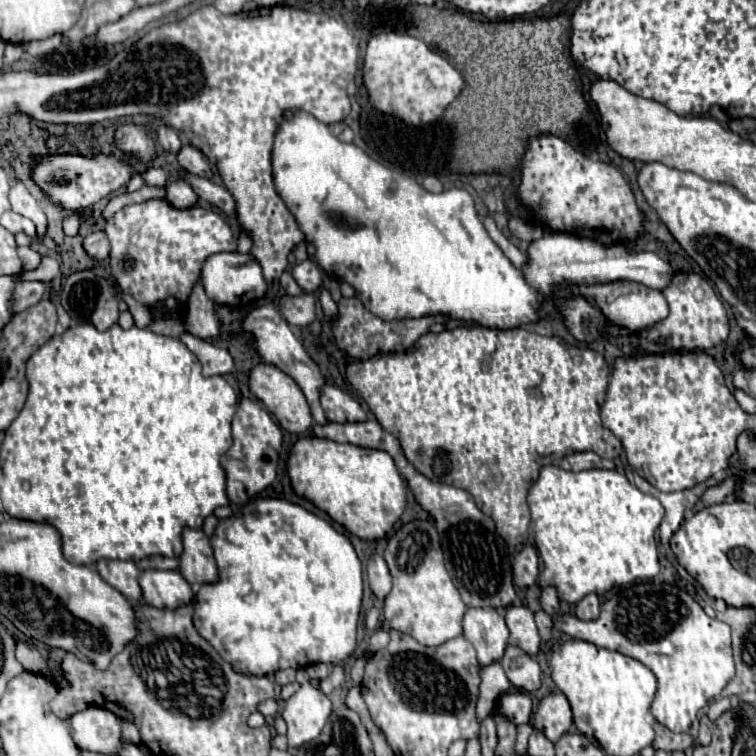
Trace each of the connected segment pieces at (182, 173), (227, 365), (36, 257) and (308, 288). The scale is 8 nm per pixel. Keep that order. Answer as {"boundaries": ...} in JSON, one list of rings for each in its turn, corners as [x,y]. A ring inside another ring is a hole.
{"boundaries":[[[[180,168],[176,174],[178,174],[180,178],[184,178],[202,200],[218,206],[218,208],[220,208],[224,214],[228,214],[230,218],[236,216],[236,212],[234,212],[234,198],[232,198],[232,194],[230,194],[224,186],[218,186],[218,184],[210,182],[208,178],[196,176],[196,174],[186,172],[186,170],[182,170],[182,168]]],[[[182,332],[180,342],[186,344],[188,350],[200,360],[204,376],[216,376],[216,374],[224,376],[234,368],[234,360],[228,354],[228,350],[222,350],[206,340],[200,340],[200,338],[192,336],[190,332]]],[[[20,248],[20,258],[24,260],[24,270],[30,270],[30,268],[36,268],[40,264],[40,254],[34,252],[32,248]]],[[[304,260],[296,264],[292,270],[292,276],[304,292],[314,292],[322,284],[322,270],[312,260]]]]}

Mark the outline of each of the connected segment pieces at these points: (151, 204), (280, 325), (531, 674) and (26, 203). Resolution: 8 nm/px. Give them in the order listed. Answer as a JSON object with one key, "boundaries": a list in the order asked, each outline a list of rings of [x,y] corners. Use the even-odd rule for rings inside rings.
{"boundaries":[[[[148,200],[118,210],[104,224],[104,232],[110,240],[110,272],[118,286],[132,294],[148,310],[166,310],[164,300],[174,298],[178,306],[170,318],[184,320],[184,308],[192,294],[192,288],[200,282],[202,264],[208,256],[218,252],[236,252],[236,238],[230,224],[202,206],[190,206],[178,210],[166,200]]],[[[270,302],[270,304],[264,304],[264,306],[256,308],[256,310],[252,310],[244,320],[244,330],[254,336],[254,348],[258,350],[258,354],[266,362],[278,366],[282,372],[286,372],[288,376],[292,376],[296,380],[296,384],[302,388],[302,392],[304,392],[304,396],[306,396],[306,400],[308,400],[308,404],[312,408],[314,422],[316,424],[328,424],[328,418],[326,418],[326,414],[324,414],[324,410],[320,406],[320,392],[322,392],[322,386],[326,384],[326,378],[322,376],[318,364],[308,356],[302,342],[294,336],[288,322],[278,312],[276,304]]],[[[508,646],[506,654],[502,658],[502,668],[508,676],[508,680],[524,692],[536,692],[540,688],[540,680],[542,680],[542,670],[538,666],[538,662],[524,654],[520,648],[516,646]]],[[[20,178],[14,180],[14,186],[10,188],[10,204],[12,204],[12,210],[30,218],[34,224],[36,224],[36,236],[38,238],[44,238],[46,236],[46,230],[48,230],[48,218],[46,214],[42,212],[38,200],[26,190],[26,186],[22,184]]]]}

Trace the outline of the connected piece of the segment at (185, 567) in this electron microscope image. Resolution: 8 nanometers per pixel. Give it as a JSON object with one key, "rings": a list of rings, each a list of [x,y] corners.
{"rings":[[[184,528],[182,542],[184,542],[184,552],[180,556],[180,574],[190,584],[218,582],[218,566],[208,536],[202,530]]]}

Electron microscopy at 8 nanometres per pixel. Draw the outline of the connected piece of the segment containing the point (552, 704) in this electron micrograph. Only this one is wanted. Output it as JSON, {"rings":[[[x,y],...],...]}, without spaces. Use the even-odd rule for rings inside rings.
{"rings":[[[552,692],[538,702],[532,716],[534,728],[546,734],[548,740],[556,742],[572,726],[572,708],[562,692]]]}

